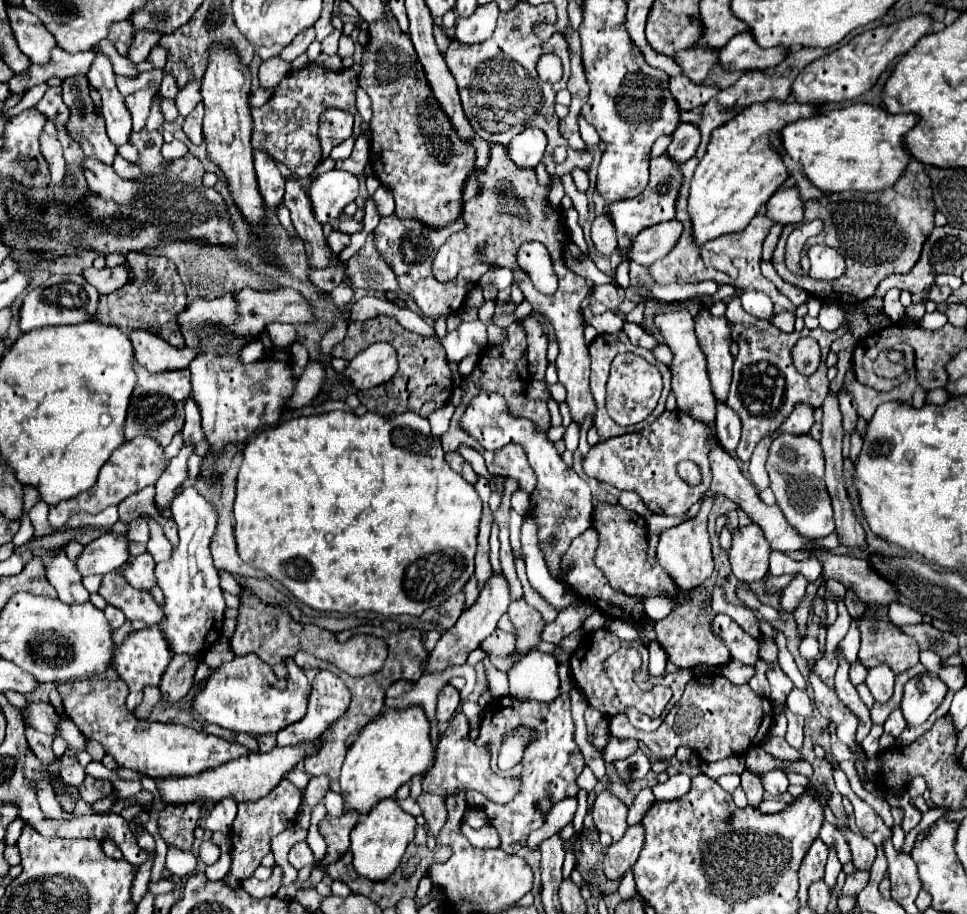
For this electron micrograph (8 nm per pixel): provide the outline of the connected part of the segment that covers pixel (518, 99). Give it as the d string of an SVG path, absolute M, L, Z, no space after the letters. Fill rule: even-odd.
M519 1L515 9L505 11L497 19L497 27L493 35L479 43L469 47L459 47L455 43L449 45L445 53L447 67L451 75L457 81L461 105L465 111L465 117L469 119L475 135L479 135L483 141L493 145L507 145L517 133L521 133L527 127L537 127L547 135L547 149L541 159L549 175L571 175L573 169L581 169L589 173L593 155L589 149L583 153L571 149L567 145L567 139L559 133L559 117L555 113L555 95L557 91L565 89L569 79L569 49L563 35L553 33L547 41L541 41L533 27L537 23L555 23L555 5L543 3L543 5L529 5ZM545 53L555 53L561 57L563 63L563 79L559 83L545 83L537 75L537 61ZM557 145L565 145L569 155L563 165L555 165L551 161L551 153Z

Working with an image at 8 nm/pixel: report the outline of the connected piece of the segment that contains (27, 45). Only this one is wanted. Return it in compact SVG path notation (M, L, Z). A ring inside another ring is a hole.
M7 5L7 19L15 33L19 49L33 63L47 63L49 53L55 47L55 39L39 23L39 19L33 13L29 13L23 5Z

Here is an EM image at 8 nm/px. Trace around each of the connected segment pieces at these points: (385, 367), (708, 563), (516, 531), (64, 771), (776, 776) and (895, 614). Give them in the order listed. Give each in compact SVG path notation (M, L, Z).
M373 343L349 361L347 369L337 375L337 381L343 383L343 379L349 379L351 387L355 387L357 391L373 389L387 383L395 375L395 365L395 349L389 343Z
M715 497L707 498L703 502L695 519L685 521L683 525L671 527L659 535L657 543L657 559L663 565L663 569L673 577L679 589L687 591L695 585L701 585L711 573L713 573L713 557L711 557L711 541L707 533L707 515L711 511Z
M511 511L511 549L513 555L519 555L523 559L523 549L521 549L521 525L523 525L523 517L517 515L515 511Z
M64 754L60 758L59 773L61 779L67 783L67 785L81 785L85 779L85 769L79 764L78 760L67 754Z
M773 769L773 771L767 771L767 773L757 773L765 791L771 793L771 795L783 795L789 787L789 781L785 777L785 773L781 769Z
M901 603L888 605L888 615L896 626L918 624L923 620L923 615L919 611Z

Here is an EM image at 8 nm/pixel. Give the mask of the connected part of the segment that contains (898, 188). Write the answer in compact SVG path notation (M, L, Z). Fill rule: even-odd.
M911 161L907 169L901 173L899 181L891 189L883 189L877 193L863 191L845 191L845 193L829 193L821 197L821 221L823 231L815 241L837 245L837 251L845 259L845 273L835 281L817 281L807 277L809 273L809 257L801 253L801 267L805 277L795 277L785 267L785 239L783 233L779 237L777 249L773 253L773 267L781 279L803 287L815 297L831 297L835 295L837 305L861 303L869 299L879 281L883 281L891 273L909 273L913 265L919 261L923 243L931 235L935 201L931 193L931 181L925 173L925 167L919 161ZM837 239L837 243L835 243Z

